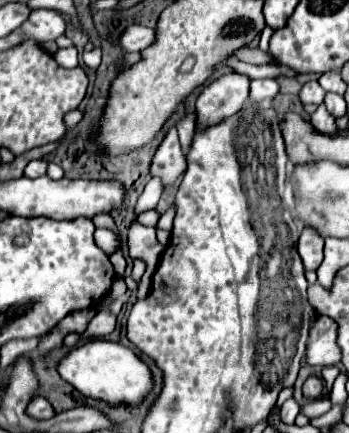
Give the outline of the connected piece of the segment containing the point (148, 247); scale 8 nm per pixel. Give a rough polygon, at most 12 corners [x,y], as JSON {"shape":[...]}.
{"shape":[[134,222],[128,230],[128,252],[146,262],[138,298],[148,296],[152,274],[164,246],[155,227]]}

